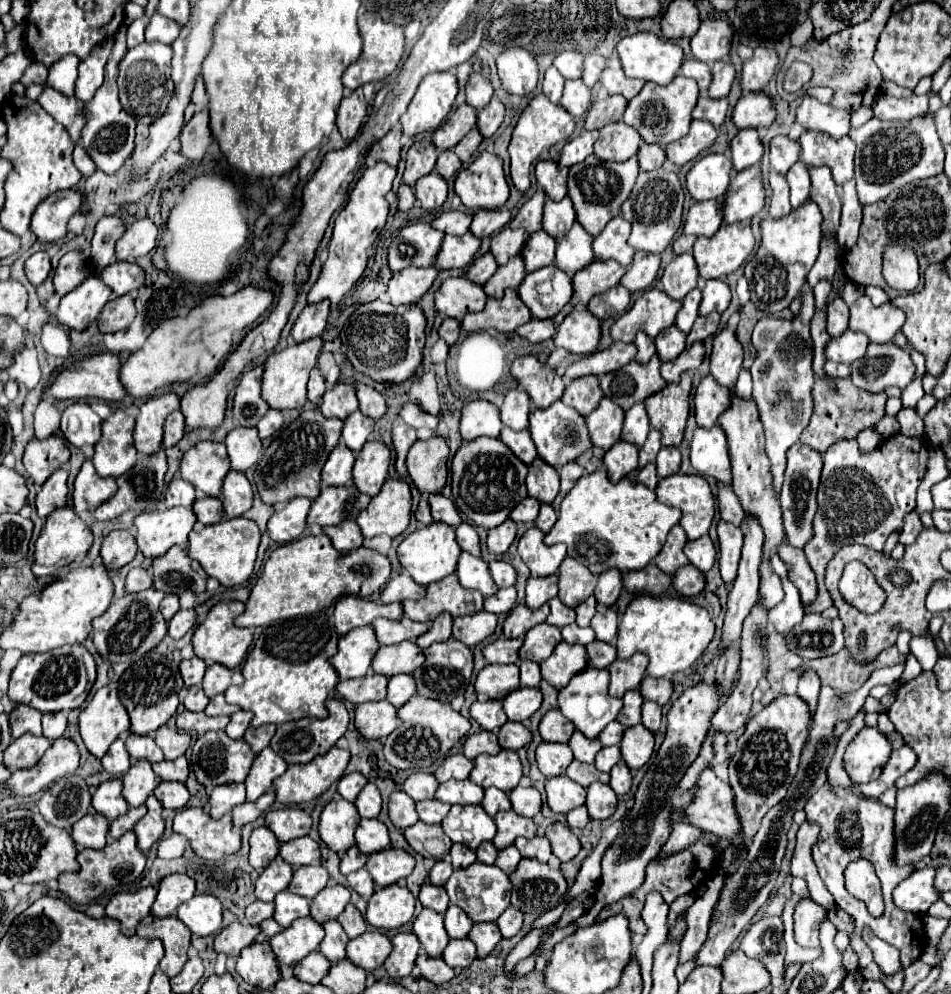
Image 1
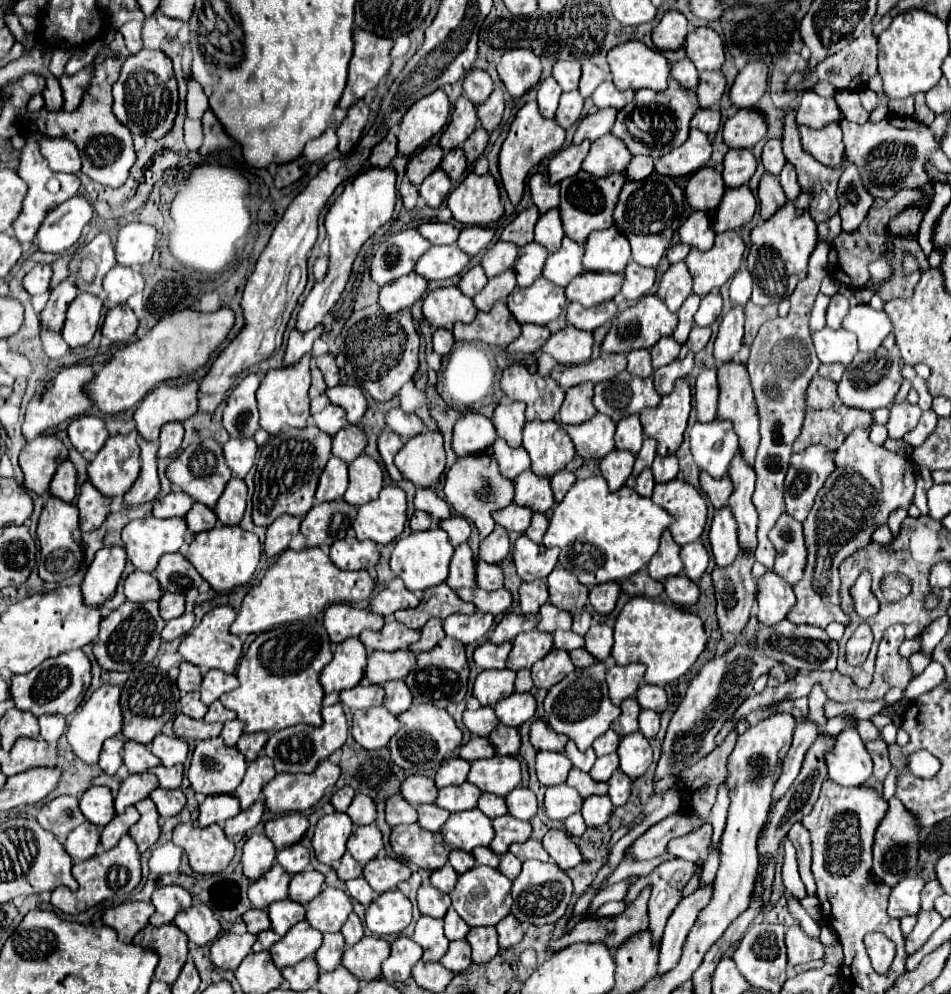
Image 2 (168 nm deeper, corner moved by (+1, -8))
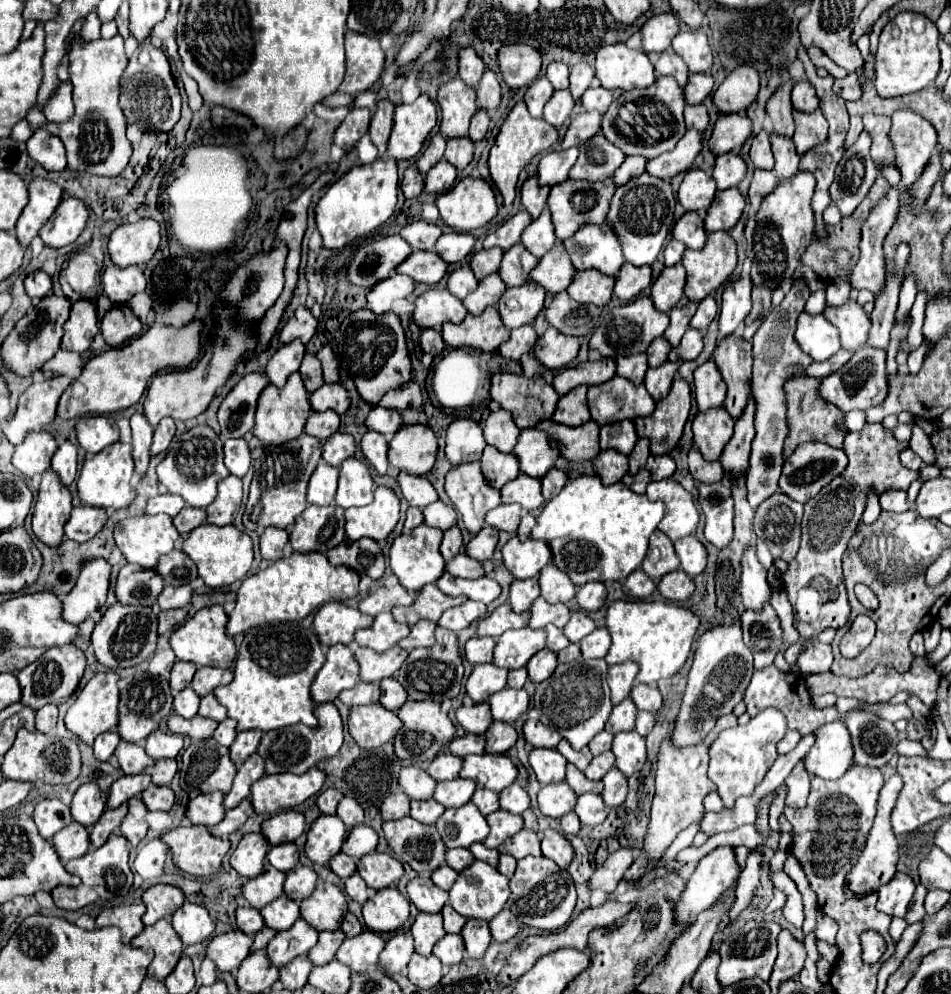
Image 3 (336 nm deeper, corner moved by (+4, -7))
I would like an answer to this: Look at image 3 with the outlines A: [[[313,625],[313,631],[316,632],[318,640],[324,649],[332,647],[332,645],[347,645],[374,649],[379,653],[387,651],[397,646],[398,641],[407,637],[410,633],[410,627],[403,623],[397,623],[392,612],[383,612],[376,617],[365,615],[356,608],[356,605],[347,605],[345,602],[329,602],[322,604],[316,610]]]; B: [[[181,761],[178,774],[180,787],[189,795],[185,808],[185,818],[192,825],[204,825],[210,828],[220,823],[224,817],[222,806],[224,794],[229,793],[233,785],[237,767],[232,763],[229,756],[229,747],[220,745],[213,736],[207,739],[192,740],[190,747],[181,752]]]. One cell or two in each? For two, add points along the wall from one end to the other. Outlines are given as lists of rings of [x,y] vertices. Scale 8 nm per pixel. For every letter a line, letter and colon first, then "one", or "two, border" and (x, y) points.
A: two, border (374, 617), (368, 626), (359, 627), (354, 632), (354, 644)
B: two, border (223, 794), (220, 791), (215, 791), (201, 793), (189, 798)

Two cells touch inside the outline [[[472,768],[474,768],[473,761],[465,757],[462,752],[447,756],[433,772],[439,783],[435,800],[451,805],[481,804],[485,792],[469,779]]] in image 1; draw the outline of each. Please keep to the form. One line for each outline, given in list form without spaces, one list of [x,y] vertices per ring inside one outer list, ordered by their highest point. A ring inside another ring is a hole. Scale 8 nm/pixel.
[[[464,753],[452,754],[447,756],[438,766],[433,776],[436,777],[438,783],[444,783],[448,780],[467,780],[469,774],[474,768],[473,761],[464,756]]]
[[[448,780],[439,783],[435,792],[435,800],[451,805],[471,805],[481,804],[484,798],[484,789],[467,780]]]

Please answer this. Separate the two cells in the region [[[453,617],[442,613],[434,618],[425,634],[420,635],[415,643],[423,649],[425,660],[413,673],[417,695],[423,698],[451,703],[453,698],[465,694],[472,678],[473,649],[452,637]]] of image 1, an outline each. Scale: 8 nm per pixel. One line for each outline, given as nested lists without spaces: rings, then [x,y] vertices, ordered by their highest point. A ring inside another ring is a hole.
[[[442,613],[434,618],[425,634],[420,635],[415,643],[420,649],[426,649],[435,642],[444,642],[452,637],[453,617],[451,614]]]
[[[450,637],[444,642],[435,642],[435,644],[423,649],[425,660],[422,666],[416,668],[413,673],[417,695],[451,703],[451,700],[456,696],[465,694],[473,673],[472,651],[473,649],[468,648],[454,637]]]

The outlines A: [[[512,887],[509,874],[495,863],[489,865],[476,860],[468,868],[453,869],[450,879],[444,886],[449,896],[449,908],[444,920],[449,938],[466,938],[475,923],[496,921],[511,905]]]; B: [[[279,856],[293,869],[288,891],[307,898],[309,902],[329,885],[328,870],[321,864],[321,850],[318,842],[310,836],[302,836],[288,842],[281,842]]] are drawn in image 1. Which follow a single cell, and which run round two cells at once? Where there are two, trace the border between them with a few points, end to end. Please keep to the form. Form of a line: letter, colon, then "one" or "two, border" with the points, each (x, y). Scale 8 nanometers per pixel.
A: two, border (449, 905), (457, 905), (474, 923)
B: two, border (320, 863), (309, 863), (293, 869)

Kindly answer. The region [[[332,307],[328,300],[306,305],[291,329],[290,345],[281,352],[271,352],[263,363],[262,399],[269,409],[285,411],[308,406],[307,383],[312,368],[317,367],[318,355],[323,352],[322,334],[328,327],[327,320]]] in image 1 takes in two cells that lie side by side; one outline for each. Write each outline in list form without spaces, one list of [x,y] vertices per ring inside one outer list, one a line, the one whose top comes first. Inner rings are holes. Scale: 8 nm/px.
[[[328,300],[306,305],[291,329],[291,342],[300,344],[310,338],[321,337],[328,328],[326,325],[331,309]]]
[[[322,337],[310,338],[304,342],[293,343],[281,352],[271,352],[263,363],[262,399],[266,401],[269,409],[285,411],[308,406],[307,383],[312,368],[317,367],[318,355],[323,352]]]

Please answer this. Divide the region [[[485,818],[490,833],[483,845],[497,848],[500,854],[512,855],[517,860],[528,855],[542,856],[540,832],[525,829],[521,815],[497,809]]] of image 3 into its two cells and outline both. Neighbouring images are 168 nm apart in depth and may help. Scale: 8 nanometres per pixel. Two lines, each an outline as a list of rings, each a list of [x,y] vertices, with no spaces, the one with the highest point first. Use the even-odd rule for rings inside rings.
[[[497,809],[485,818],[490,826],[490,833],[483,841],[483,845],[488,848],[498,848],[504,840],[524,828],[521,815],[514,815],[505,809]]]
[[[523,828],[512,837],[504,840],[497,851],[500,854],[512,855],[517,860],[528,855],[542,856],[540,832]]]

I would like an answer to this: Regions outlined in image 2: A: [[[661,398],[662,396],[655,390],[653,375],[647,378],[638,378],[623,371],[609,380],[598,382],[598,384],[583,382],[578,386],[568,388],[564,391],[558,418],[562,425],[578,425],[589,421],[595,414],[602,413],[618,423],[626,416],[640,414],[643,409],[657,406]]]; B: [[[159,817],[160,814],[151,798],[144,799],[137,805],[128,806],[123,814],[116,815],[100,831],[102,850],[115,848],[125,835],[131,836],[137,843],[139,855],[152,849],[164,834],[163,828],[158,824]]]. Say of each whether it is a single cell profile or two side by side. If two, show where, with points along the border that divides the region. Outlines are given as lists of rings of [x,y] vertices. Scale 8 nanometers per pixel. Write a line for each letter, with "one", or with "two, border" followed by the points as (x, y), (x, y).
A: two, border (594, 384), (592, 403), (597, 413)
B: two, border (135, 805), (134, 807), (139, 817), (128, 830), (128, 834)

